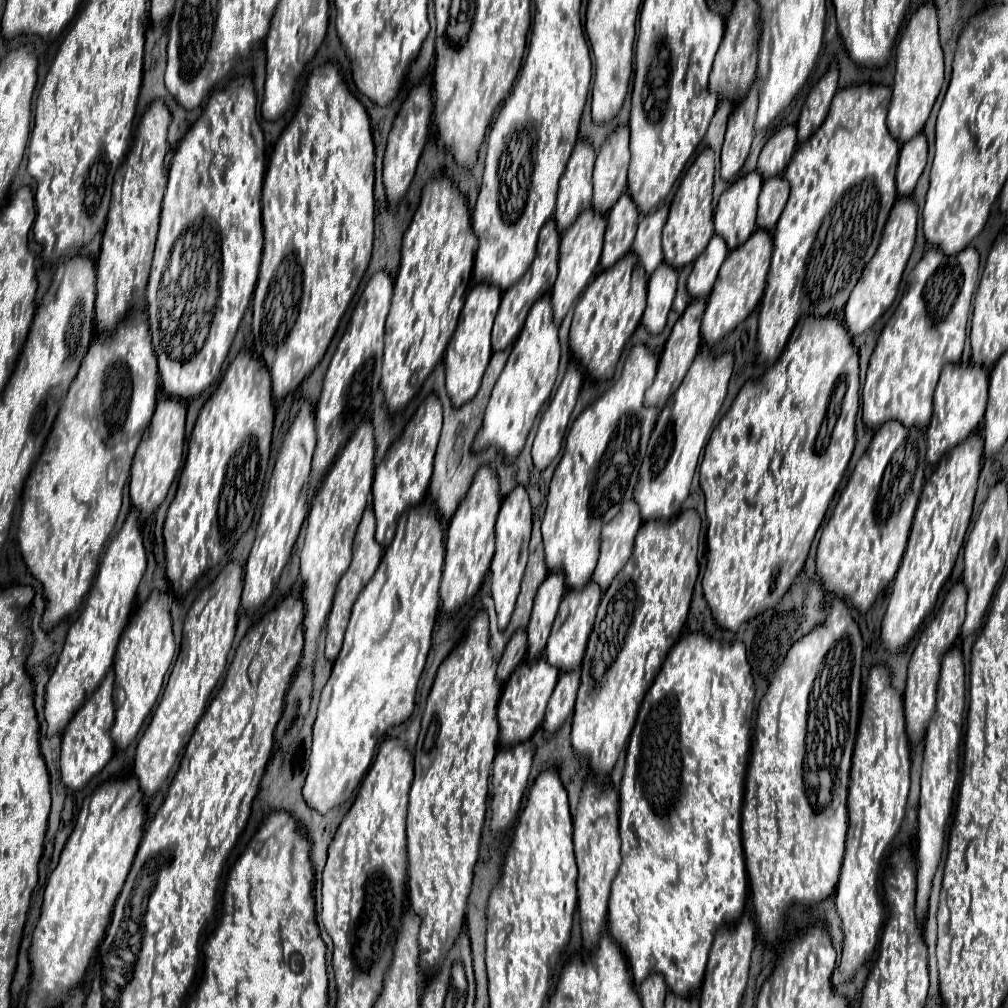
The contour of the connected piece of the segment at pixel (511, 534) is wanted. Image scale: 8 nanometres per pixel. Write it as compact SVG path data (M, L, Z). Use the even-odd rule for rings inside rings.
M519 484L507 498L503 498L503 504L497 516L497 526L495 526L497 550L495 550L493 564L491 564L491 594L495 600L501 630L507 628L509 618L515 608L515 600L519 596L519 586L521 586L521 578L525 572L525 564L527 564L527 544L531 538L531 528L533 528L531 502L529 502L525 486Z

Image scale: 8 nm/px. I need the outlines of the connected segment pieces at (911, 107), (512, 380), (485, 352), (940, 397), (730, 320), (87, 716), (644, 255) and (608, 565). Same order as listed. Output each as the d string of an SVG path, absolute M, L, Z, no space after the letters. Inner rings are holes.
M923 4L911 16L897 44L897 72L895 72L893 98L889 104L887 126L893 138L897 138L901 144L909 142L913 136L917 136L923 130L931 114L931 108L941 92L943 78L945 78L945 68L943 68L943 50L937 34L937 10L933 4Z
M545 294L529 310L525 326L491 392L485 418L483 418L483 426L477 432L475 442L473 442L475 454L485 450L487 446L495 446L503 452L507 464L517 460L541 406L551 396L551 390L557 380L559 356L561 356L561 350L559 350L559 338L557 338L557 324L553 322L551 296Z
M477 284L467 294L457 330L455 330L455 334L447 346L445 358L443 358L445 374L447 374L447 392L449 392L449 398L455 408L461 408L465 402L469 402L481 386L483 372L491 358L491 328L493 328L493 320L495 320L499 302L501 302L501 288L497 288L497 286Z
M947 364L941 372L935 400L933 400L933 418L927 430L927 462L937 464L941 456L945 456L953 446L961 444L983 420L987 406L987 386L989 372L981 366L973 364Z
M755 230L749 242L741 244L737 250L731 250L727 260L722 264L713 292L709 296L703 322L701 322L701 336L713 348L717 346L725 334L729 334L737 324L741 324L759 304L767 282L767 270L773 252L773 238L765 230Z
M113 672L105 676L97 692L83 704L83 708L73 716L69 722L63 742L61 742L61 780L67 788L77 790L83 788L97 772L103 770L103 766L113 756L113 740L111 740L111 726L115 718L113 708Z
M659 206L655 212L645 214L645 218L639 224L635 242L633 242L633 252L639 256L639 264L651 276L655 268L663 262L663 252L661 252L661 232L667 222L669 206Z
M635 500L625 502L621 512L601 530L601 556L593 574L593 582L607 590L617 572L627 564L633 552L633 540L641 528L641 514Z

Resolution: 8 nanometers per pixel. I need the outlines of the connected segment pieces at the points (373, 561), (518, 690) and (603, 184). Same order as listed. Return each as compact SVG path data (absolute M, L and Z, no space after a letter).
M367 506L365 514L363 514L363 520L359 524L359 530L357 530L357 536L355 536L355 544L353 544L353 562L351 566L347 568L347 572L343 574L339 586L337 586L337 594L335 594L335 600L333 600L333 610L329 614L329 622L327 622L327 640L325 640L325 656L327 660L335 662L339 650L341 650L341 644L343 644L343 634L345 634L345 628L347 628L347 622L349 622L349 616L351 616L351 608L353 608L353 602L357 600L359 592L365 588L365 584L371 580L371 576L375 574L379 562L381 562L381 556L383 556L383 548L377 544L375 540L375 516L373 516L373 508Z
M539 658L535 662L523 662L505 684L499 706L497 706L497 720L499 720L499 744L501 746L513 746L517 742L529 740L535 730L541 726L547 702L551 698L551 692L557 684L559 670L555 666L549 666L545 658Z
M621 126L607 138L597 154L593 172L593 208L599 214L605 216L627 188L629 160L629 128Z

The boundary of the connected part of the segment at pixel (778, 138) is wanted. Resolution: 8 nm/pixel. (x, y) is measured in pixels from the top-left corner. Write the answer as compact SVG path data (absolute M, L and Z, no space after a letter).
M785 126L767 140L767 144L761 150L759 164L757 164L757 170L763 176L763 180L783 174L783 170L787 168L787 164L793 156L795 144L797 144L795 126Z

